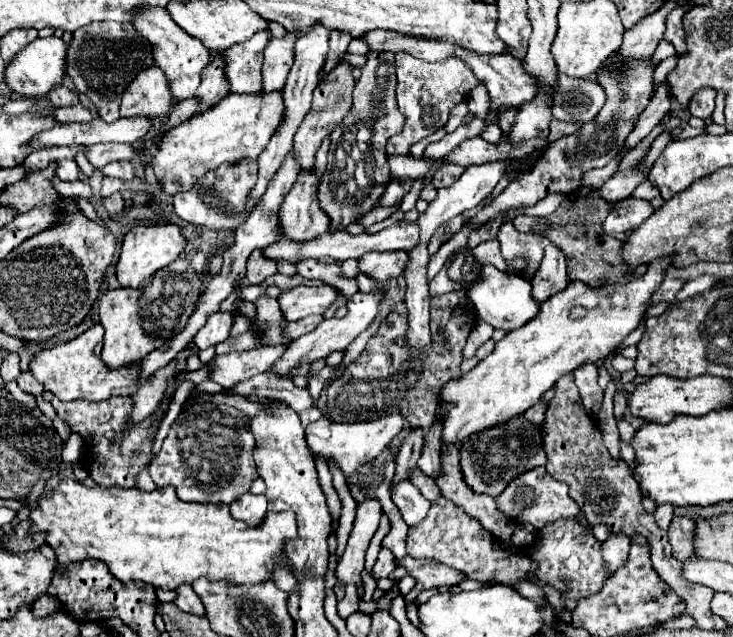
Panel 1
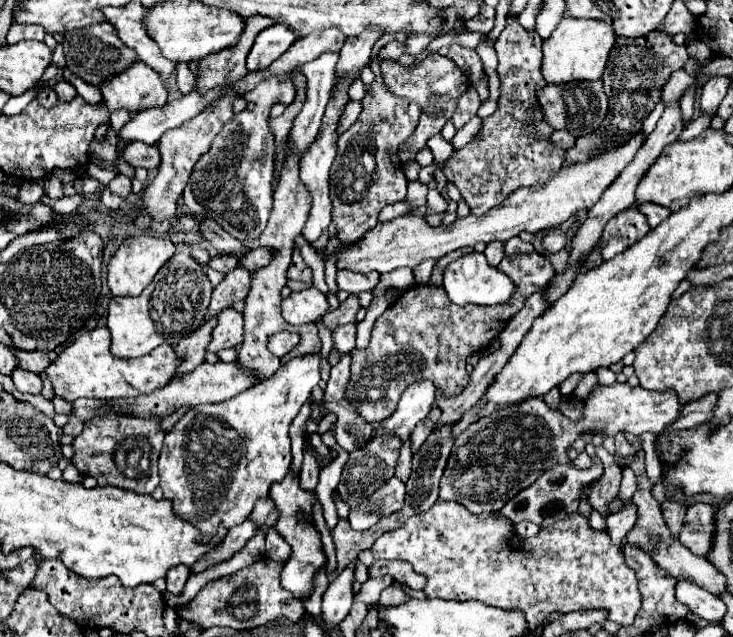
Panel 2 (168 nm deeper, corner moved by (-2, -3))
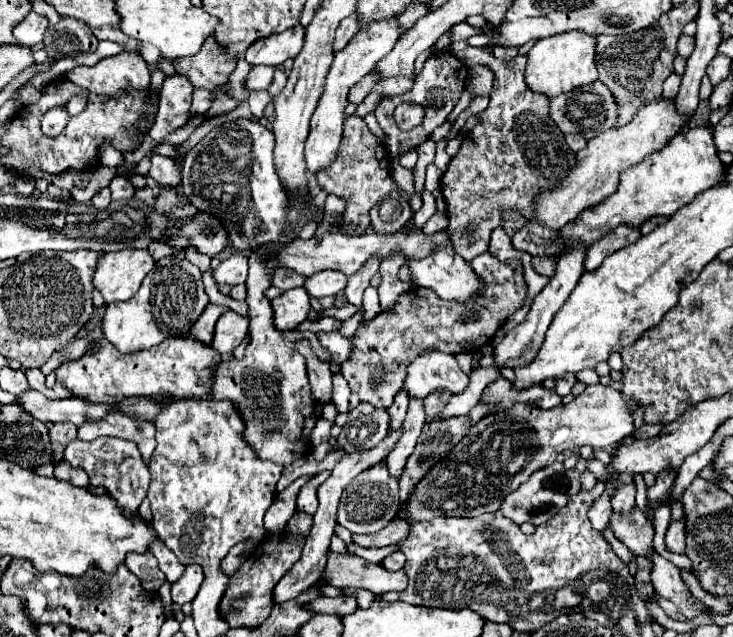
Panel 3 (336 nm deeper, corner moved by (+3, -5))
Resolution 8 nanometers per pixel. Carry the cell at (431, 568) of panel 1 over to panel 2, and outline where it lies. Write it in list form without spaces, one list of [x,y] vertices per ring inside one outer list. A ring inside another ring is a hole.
[[[373,561],[373,565],[369,567],[369,577],[383,577],[383,575],[389,575],[399,583],[409,585],[411,589],[423,589],[427,583],[423,575],[415,573],[411,563],[403,561]]]

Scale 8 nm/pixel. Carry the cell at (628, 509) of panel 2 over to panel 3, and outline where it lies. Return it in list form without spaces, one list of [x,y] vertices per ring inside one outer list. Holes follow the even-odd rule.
[[[634,483],[620,485],[618,491],[612,495],[612,511],[618,513],[618,515],[628,515],[628,513],[632,513],[634,507],[636,507],[634,495],[636,495]]]

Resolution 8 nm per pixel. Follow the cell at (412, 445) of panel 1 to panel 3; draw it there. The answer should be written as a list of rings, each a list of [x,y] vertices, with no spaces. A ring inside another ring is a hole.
[[[434,391],[434,393],[430,393],[430,397],[426,397],[426,401],[424,401],[426,421],[434,421],[442,413],[442,409],[446,407],[448,399],[450,399],[450,393],[446,393],[446,391]]]

